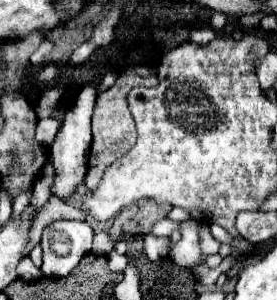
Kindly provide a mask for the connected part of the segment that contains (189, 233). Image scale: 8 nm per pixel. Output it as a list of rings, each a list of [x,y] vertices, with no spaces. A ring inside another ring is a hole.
[[[181,221],[179,233],[181,239],[171,245],[171,261],[181,267],[193,267],[201,263],[201,249],[199,249],[199,229],[201,225],[197,221]]]

